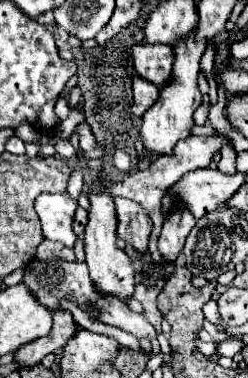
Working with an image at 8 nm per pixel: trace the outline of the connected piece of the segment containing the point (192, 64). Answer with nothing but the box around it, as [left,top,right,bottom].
[141,28,209,154]

